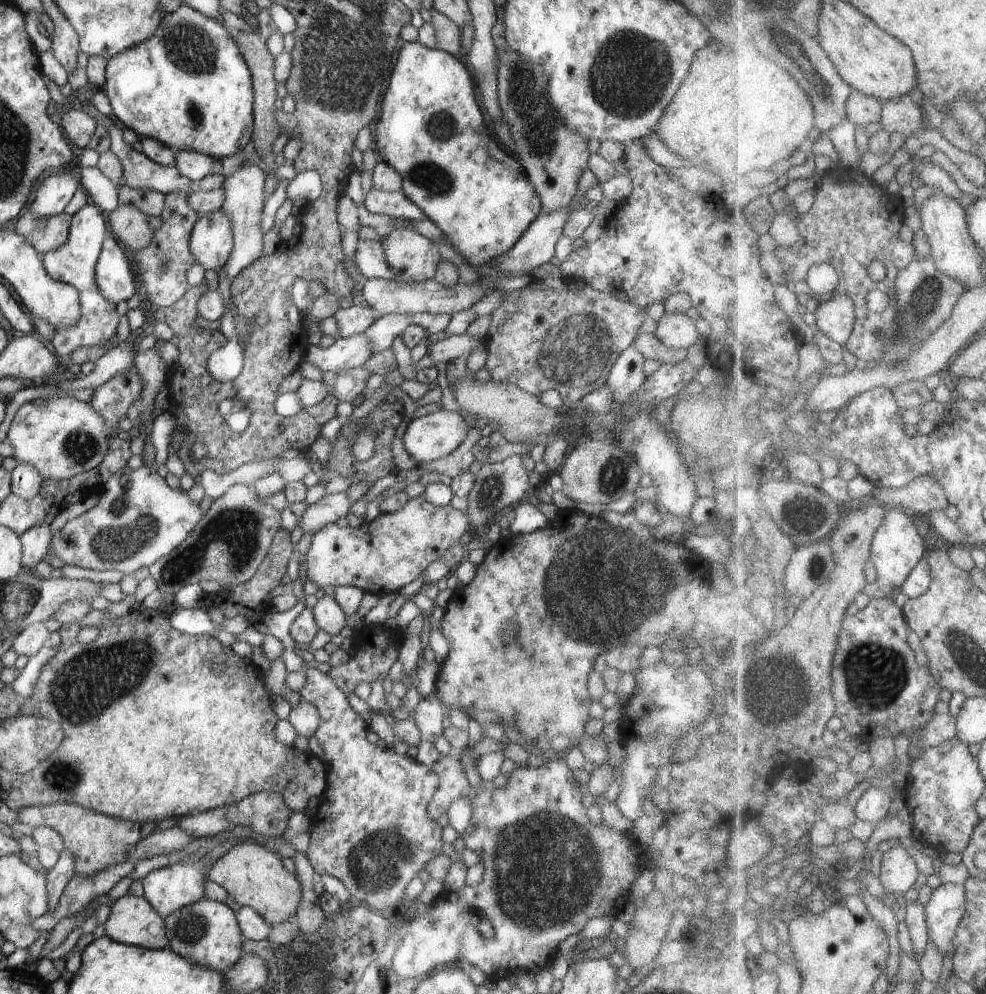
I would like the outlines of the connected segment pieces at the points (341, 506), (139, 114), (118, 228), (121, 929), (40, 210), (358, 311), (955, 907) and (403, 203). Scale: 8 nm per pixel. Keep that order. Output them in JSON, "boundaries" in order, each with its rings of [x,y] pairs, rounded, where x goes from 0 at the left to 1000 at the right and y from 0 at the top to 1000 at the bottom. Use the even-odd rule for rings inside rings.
{"boundaries":[[[[351,494],[329,498],[320,507],[312,507],[310,514],[302,523],[306,536],[318,539],[329,529],[341,526],[347,519],[351,520],[357,507]]],[[[189,4],[176,12],[166,13],[160,30],[150,40],[109,59],[103,91],[110,97],[116,117],[138,133],[141,141],[154,139],[175,152],[196,151],[221,161],[246,155],[254,148],[258,131],[258,88],[254,69],[227,23]]],[[[120,206],[112,213],[110,221],[114,237],[127,249],[144,252],[154,243],[156,230],[150,225],[150,217],[146,217],[138,207]]],[[[129,898],[116,904],[105,936],[110,944],[124,950],[154,956],[171,954],[166,925],[146,902]]],[[[77,165],[76,168],[51,173],[38,190],[35,201],[29,209],[34,217],[51,219],[63,215],[80,188],[78,169]]],[[[373,306],[356,308],[352,311],[343,311],[337,318],[343,328],[341,340],[348,341],[367,336],[382,322],[384,317]]],[[[957,888],[947,894],[939,910],[943,946],[957,964],[961,962],[968,965],[970,962],[971,938],[981,920],[981,911],[980,890],[970,888]]],[[[377,188],[370,198],[369,207],[377,215],[389,215],[398,219],[432,221],[430,213],[414,201],[407,192],[395,194]]]]}

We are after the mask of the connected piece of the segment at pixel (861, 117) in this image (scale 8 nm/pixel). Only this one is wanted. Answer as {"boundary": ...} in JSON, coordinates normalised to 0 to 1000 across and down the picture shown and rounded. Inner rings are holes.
{"boundary":[[[867,90],[860,104],[860,113],[861,119],[871,128],[878,128],[886,123],[895,124],[897,102]]]}

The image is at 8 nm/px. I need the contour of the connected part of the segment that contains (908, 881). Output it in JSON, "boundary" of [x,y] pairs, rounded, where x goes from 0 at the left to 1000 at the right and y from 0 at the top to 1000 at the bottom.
{"boundary":[[[906,852],[896,861],[891,883],[899,897],[906,898],[914,906],[921,895],[929,891],[935,881],[935,875],[929,863],[919,852]]]}

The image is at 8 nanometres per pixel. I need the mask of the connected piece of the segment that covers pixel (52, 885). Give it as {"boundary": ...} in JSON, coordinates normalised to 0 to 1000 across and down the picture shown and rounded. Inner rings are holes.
{"boundary":[[[63,854],[60,857],[59,867],[49,876],[47,876],[47,895],[49,895],[49,918],[55,918],[61,909],[61,902],[67,893],[67,890],[75,881],[75,863],[69,855]]]}

